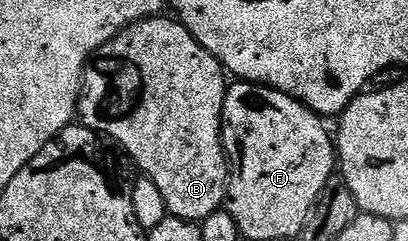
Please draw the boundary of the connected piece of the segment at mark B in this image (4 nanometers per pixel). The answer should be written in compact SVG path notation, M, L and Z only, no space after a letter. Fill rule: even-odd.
M166 18L141 19L98 50L82 71L76 115L81 126L97 131L121 148L129 162L152 180L173 218L201 221L219 211L226 201L228 160L222 148L222 110L228 75L216 57L195 41L185 25L177 18Z

